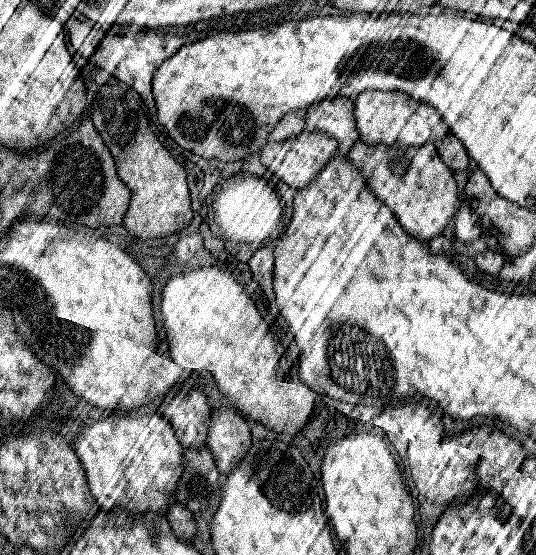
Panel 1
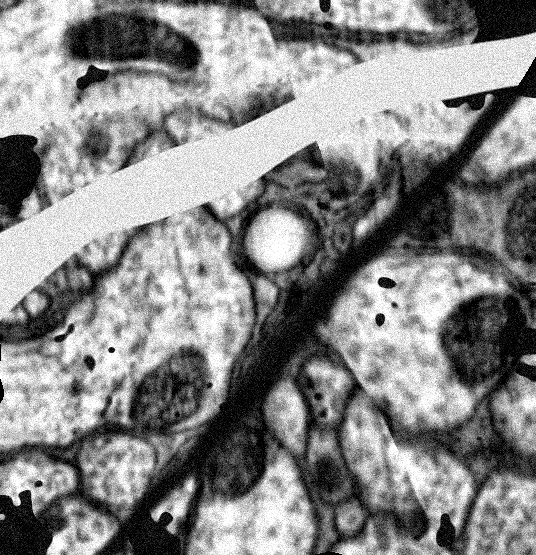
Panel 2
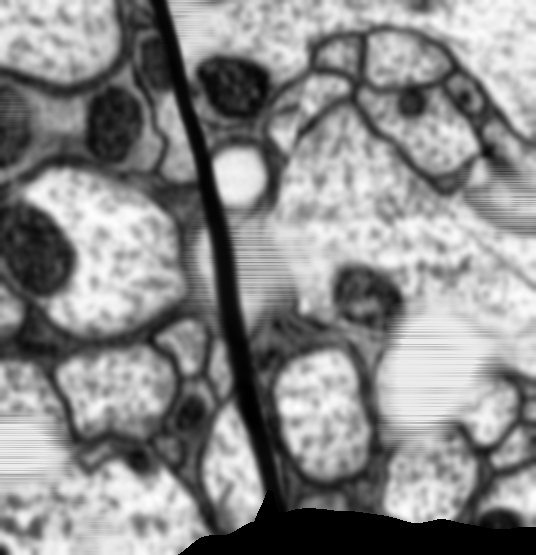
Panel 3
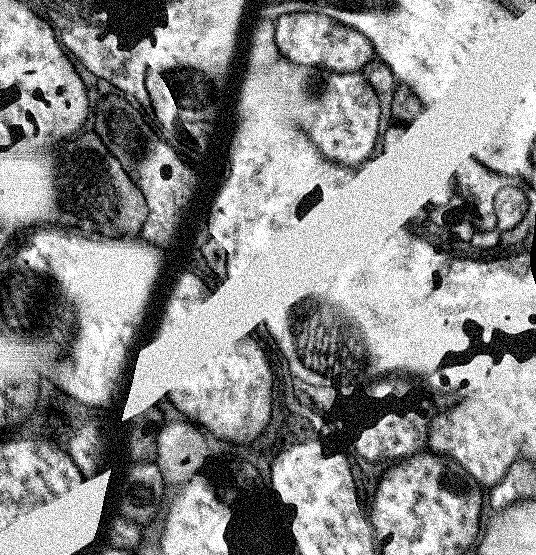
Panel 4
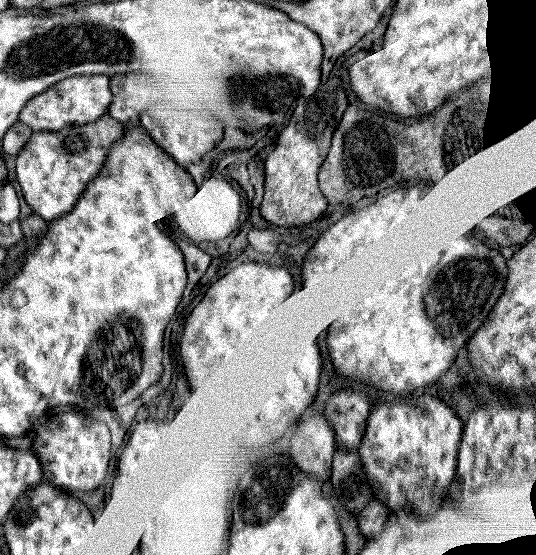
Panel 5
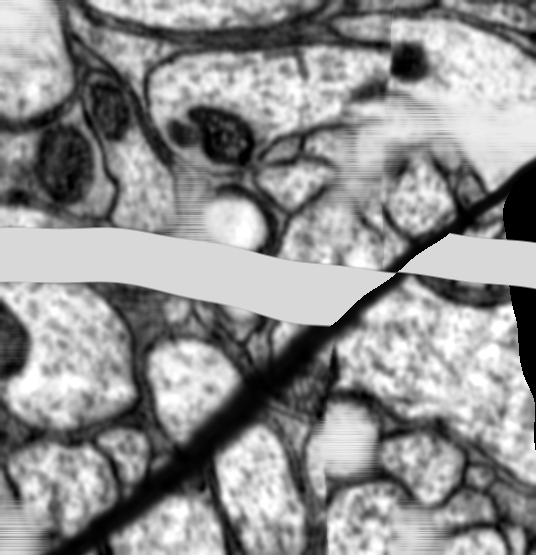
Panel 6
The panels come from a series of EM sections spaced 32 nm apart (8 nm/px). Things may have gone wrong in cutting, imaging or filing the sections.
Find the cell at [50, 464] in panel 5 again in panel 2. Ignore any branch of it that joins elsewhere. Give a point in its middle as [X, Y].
[117, 466]

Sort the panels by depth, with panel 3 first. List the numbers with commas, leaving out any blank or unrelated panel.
3, 6, 1, 2, 5, 4

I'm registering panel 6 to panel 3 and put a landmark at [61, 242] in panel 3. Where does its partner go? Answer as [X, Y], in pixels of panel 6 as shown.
[13, 327]

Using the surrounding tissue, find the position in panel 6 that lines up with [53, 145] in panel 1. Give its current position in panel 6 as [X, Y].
[44, 126]

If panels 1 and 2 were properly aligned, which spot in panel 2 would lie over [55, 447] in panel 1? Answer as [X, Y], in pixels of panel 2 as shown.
[498, 483]

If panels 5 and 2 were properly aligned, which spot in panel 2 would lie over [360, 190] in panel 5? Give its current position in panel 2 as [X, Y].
[404, 239]

